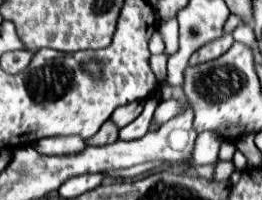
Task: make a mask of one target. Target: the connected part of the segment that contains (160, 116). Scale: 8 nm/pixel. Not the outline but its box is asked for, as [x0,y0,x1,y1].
[155,101,179,123]

